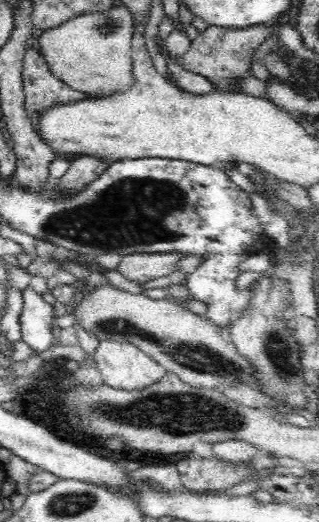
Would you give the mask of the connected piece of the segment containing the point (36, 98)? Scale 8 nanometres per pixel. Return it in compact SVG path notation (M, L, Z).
M29 47L26 48L24 60L22 60L22 81L24 81L24 95L26 95L26 98L24 98L24 107L26 107L26 113L28 113L28 115L30 115L30 119L32 119L32 127L36 129L36 133L40 135L40 138L41 134L39 134L39 128L37 128L37 124L39 121L39 116L41 115L41 112L44 109L47 109L48 107L54 105L70 104L76 102L77 100L94 98L94 96L91 96L91 94L86 94L85 92L74 90L71 86L68 86L68 84L66 84L64 81L54 76L54 73L52 73L52 69L50 69L48 63L44 61L44 57L40 53L38 53L38 51L35 51L34 49Z

